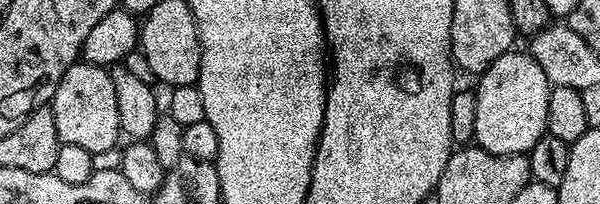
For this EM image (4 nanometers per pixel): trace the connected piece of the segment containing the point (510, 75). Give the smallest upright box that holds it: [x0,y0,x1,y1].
[473,50,551,156]

